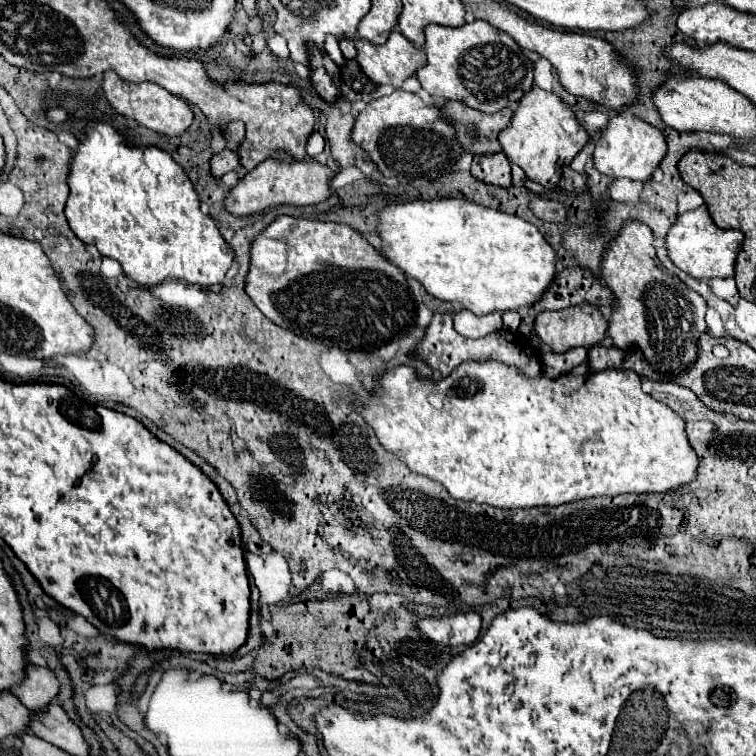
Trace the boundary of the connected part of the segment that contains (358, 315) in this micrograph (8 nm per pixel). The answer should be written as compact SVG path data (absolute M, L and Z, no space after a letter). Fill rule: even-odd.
M277 216L257 238L253 238L249 258L245 292L253 304L269 320L307 340L317 340L325 346L339 346L345 350L373 350L403 338L417 324L417 302L403 272L389 264L389 260L385 260L377 248L373 248L351 226Z

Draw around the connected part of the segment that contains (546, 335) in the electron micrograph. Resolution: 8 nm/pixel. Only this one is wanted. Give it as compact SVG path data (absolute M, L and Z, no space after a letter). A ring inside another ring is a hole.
M581 304L581 306L571 306L565 310L545 310L539 312L535 318L535 332L539 336L539 340L547 346L553 348L553 352L567 352L571 348L591 348L595 344L601 344L605 338L605 330L607 330L607 318L603 316L603 312L593 306L593 304Z

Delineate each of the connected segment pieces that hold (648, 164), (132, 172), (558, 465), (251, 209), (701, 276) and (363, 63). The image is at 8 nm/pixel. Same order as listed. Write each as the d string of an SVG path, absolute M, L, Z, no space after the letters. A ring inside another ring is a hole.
M621 112L613 116L607 128L601 132L599 140L595 142L593 158L595 158L595 168L605 176L647 182L663 162L665 152L667 152L667 142L655 126L635 118L629 112Z
M89 122L83 138L73 150L67 176L69 198L65 204L65 216L73 234L81 242L97 246L101 256L115 258L131 280L143 286L159 284L163 280L187 280L199 286L223 284L225 272L233 262L233 252L227 248L211 216L201 212L191 180L169 152L157 146L129 144L113 126Z
M483 360L467 364L461 364L455 368L447 378L441 380L423 380L417 376L413 366L395 366L391 370L385 370L379 374L379 392L373 388L367 396L367 400L357 398L355 410L361 412L361 416L371 424L375 434L379 436L379 442L383 448L387 448L395 458L405 462L411 472L429 476L431 480L443 484L447 492L453 498L465 500L465 502L477 502L477 504L489 504L495 508L533 508L533 506L559 506L565 502L581 500L581 498L593 498L593 496L619 496L627 492L669 492L673 488L679 488L683 484L689 484L697 474L697 454L687 444L685 436L685 424L683 420L663 402L655 400L653 396L645 394L641 390L641 378L633 370L615 370L607 368L603 372L593 372L585 376L571 376L561 374L559 378L527 378L523 376L515 366L507 366L503 362L495 360Z
M271 156L263 160L263 164L247 172L247 176L241 178L235 188L231 188L231 194L225 200L225 208L227 212L235 216L249 216L249 214L255 214L269 206L279 206L279 204L291 204L291 206L319 204L331 196L329 178L331 178L331 168L315 160L309 160L309 158L295 160L291 156Z
M705 206L679 214L675 224L669 228L669 232L665 236L665 250L667 250L669 258L673 260L673 264L697 280L731 278L733 264L741 250L741 244L743 244L743 234L739 230L731 230L731 228L719 230L717 224L713 224Z
M391 32L383 46L373 46L367 40L355 40L357 62L365 76L375 84L391 84L401 88L403 80L423 68L425 52L411 46L401 32Z

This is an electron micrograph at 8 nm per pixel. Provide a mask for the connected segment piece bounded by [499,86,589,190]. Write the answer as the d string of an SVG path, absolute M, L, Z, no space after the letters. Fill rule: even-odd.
M537 86L521 98L509 128L499 134L499 144L503 146L507 158L519 168L523 168L529 180L539 182L547 190L553 190L557 186L557 182L561 180L563 166L571 164L571 160L579 154L587 140L589 134L581 124L577 124L573 110L557 94L545 92ZM565 120L573 120L571 132L563 128Z

